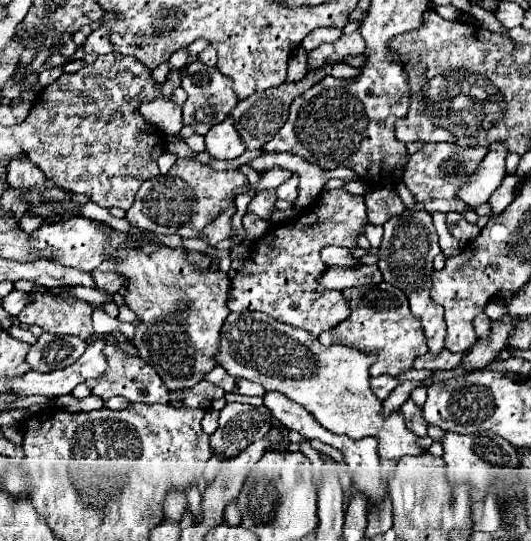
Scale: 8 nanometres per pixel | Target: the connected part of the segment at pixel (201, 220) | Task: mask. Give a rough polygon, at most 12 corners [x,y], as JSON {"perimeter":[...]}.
{"perimeter":[[177,159],[143,181],[127,221],[179,237],[203,229],[247,185],[239,169]]}

